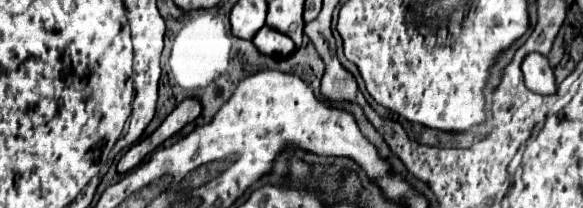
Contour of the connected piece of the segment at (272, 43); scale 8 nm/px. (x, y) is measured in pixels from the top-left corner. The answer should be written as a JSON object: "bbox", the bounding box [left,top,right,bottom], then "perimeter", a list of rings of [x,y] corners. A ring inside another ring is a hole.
{"bbox":[252,25,296,59],"perimeter":[[[264,25],[264,27],[254,35],[252,43],[256,45],[256,49],[258,49],[260,53],[270,55],[270,57],[276,57],[276,59],[284,59],[284,57],[288,57],[288,55],[296,49],[296,47],[294,47],[294,41],[292,41],[288,35],[276,31],[276,29],[268,27],[268,25]]]}

